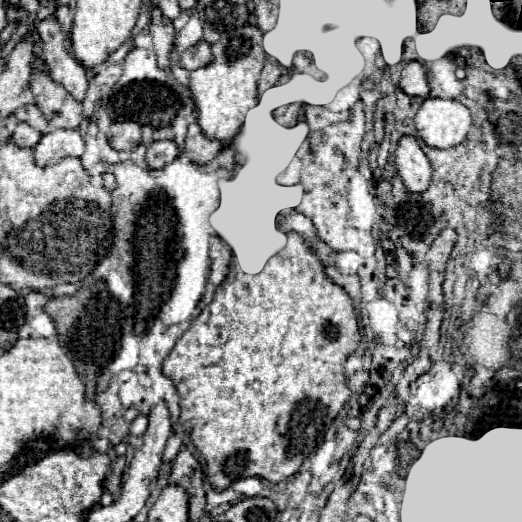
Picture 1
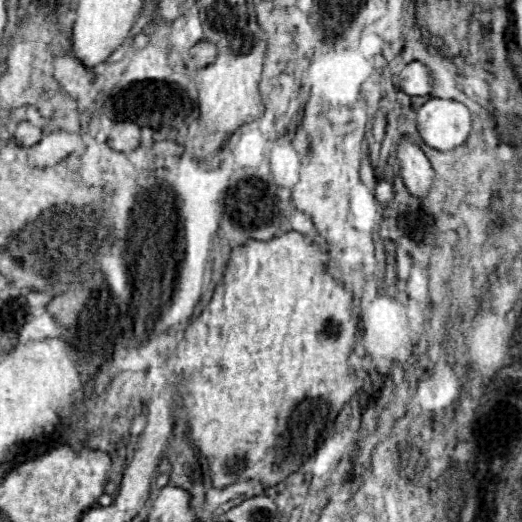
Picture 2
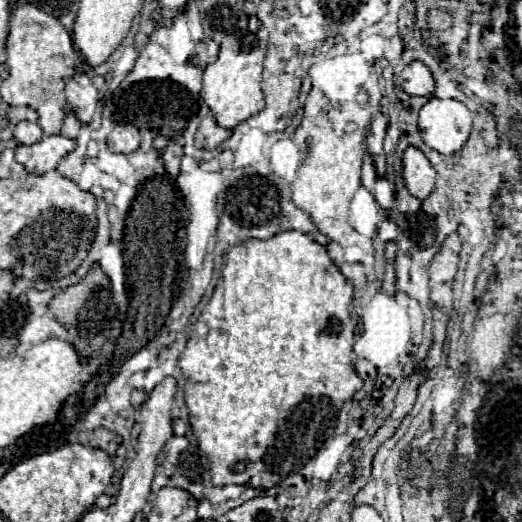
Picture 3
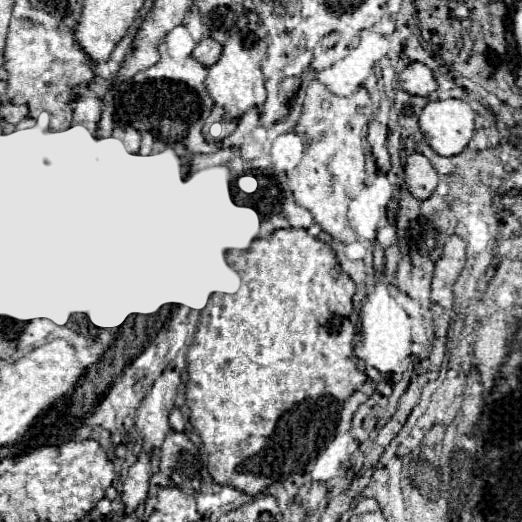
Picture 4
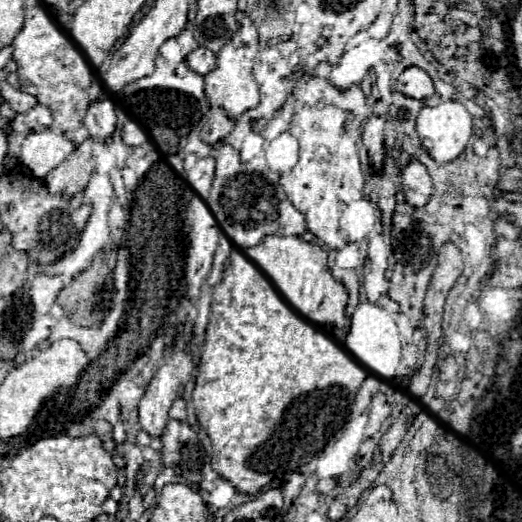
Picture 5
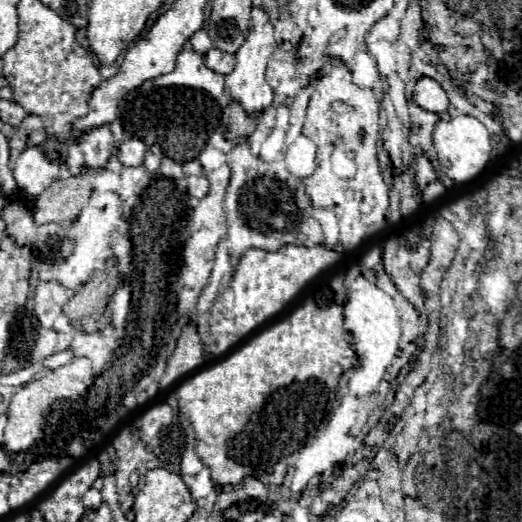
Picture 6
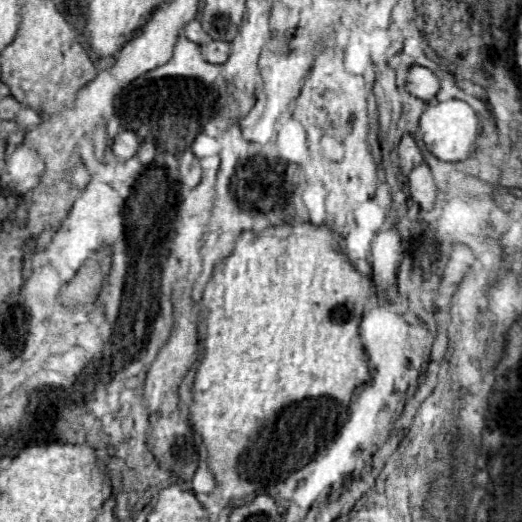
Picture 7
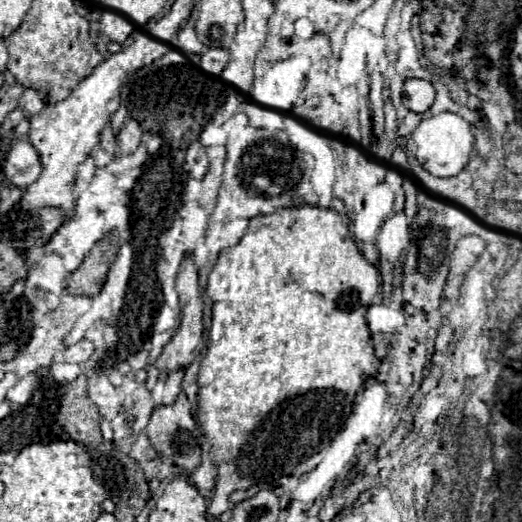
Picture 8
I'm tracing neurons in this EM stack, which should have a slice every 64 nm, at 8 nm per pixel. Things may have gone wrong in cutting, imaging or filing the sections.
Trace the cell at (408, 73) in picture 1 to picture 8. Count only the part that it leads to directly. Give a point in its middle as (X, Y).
(419, 95)

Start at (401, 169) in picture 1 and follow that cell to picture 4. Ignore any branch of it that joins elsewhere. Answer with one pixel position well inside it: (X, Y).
(421, 177)

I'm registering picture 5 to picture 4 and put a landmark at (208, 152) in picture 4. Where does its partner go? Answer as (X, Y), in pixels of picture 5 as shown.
(201, 159)

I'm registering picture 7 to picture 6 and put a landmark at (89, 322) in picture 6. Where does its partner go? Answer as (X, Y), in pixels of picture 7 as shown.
(81, 311)

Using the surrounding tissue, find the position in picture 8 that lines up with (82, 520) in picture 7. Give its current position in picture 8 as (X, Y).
(84, 516)

